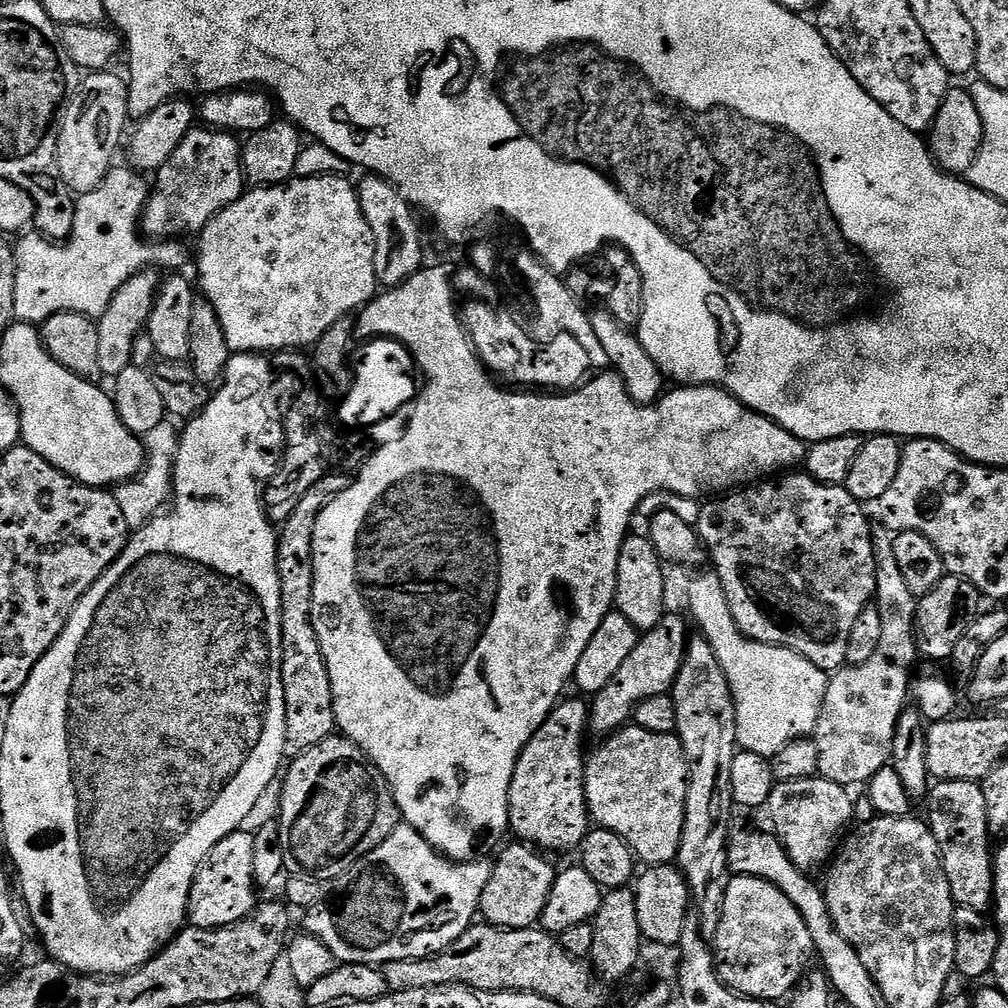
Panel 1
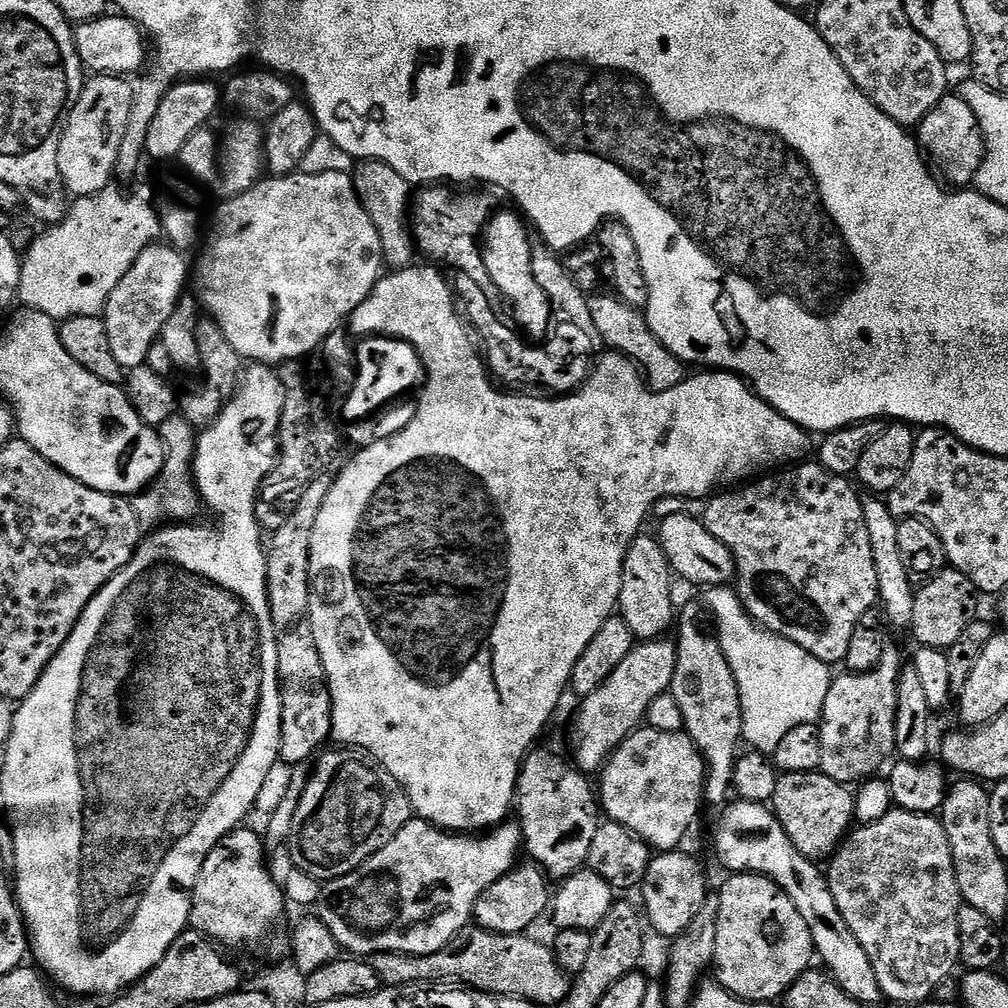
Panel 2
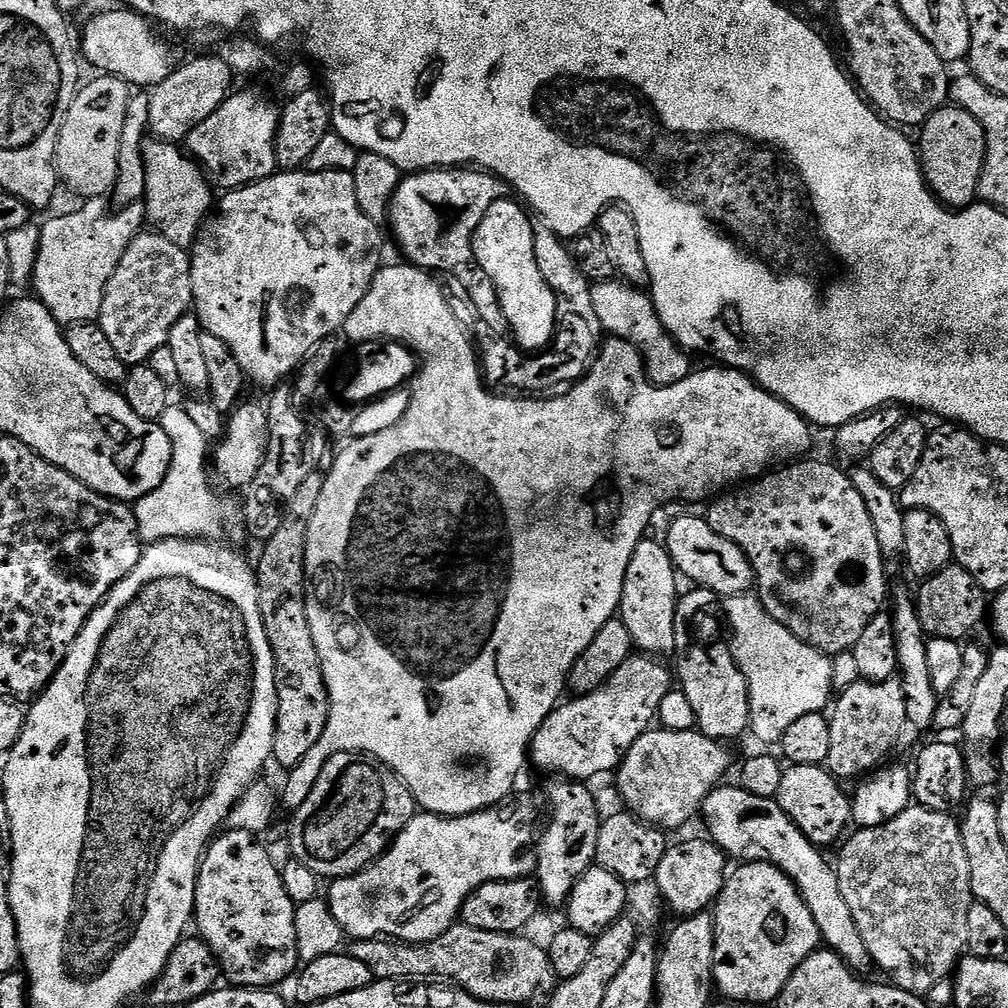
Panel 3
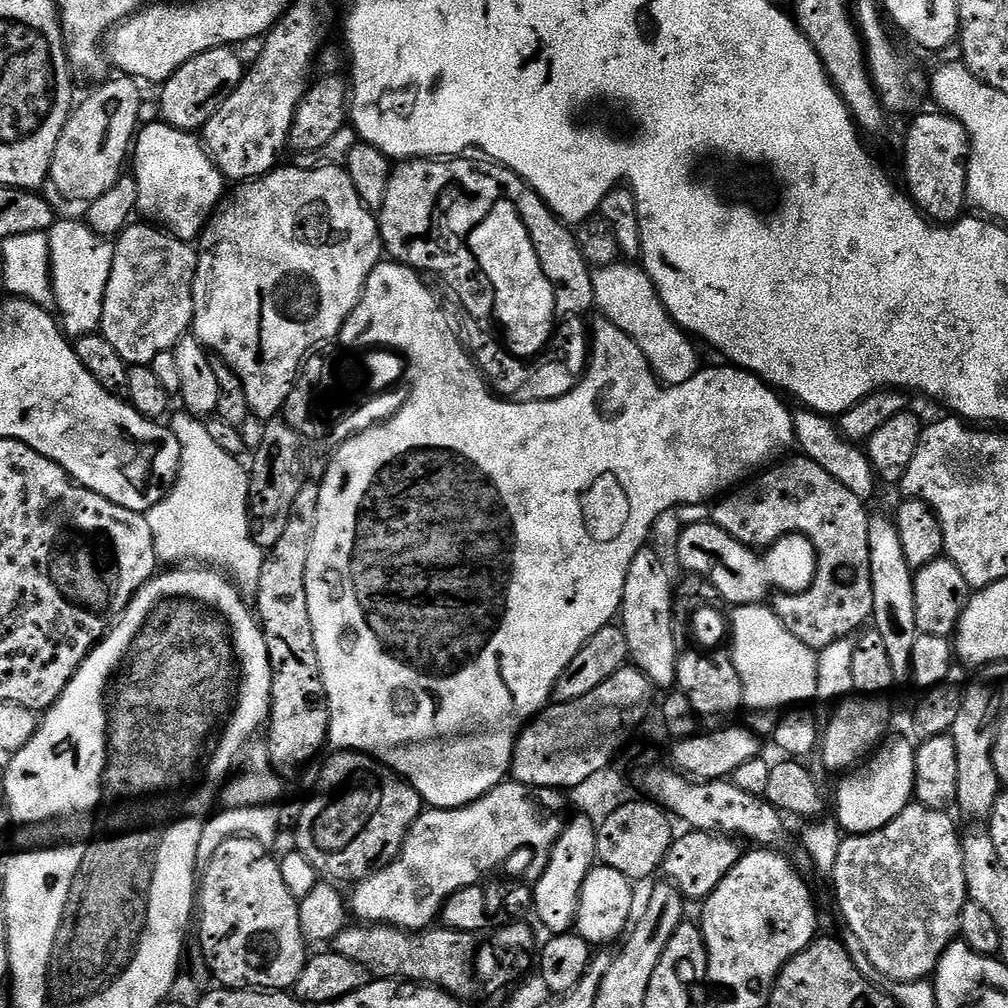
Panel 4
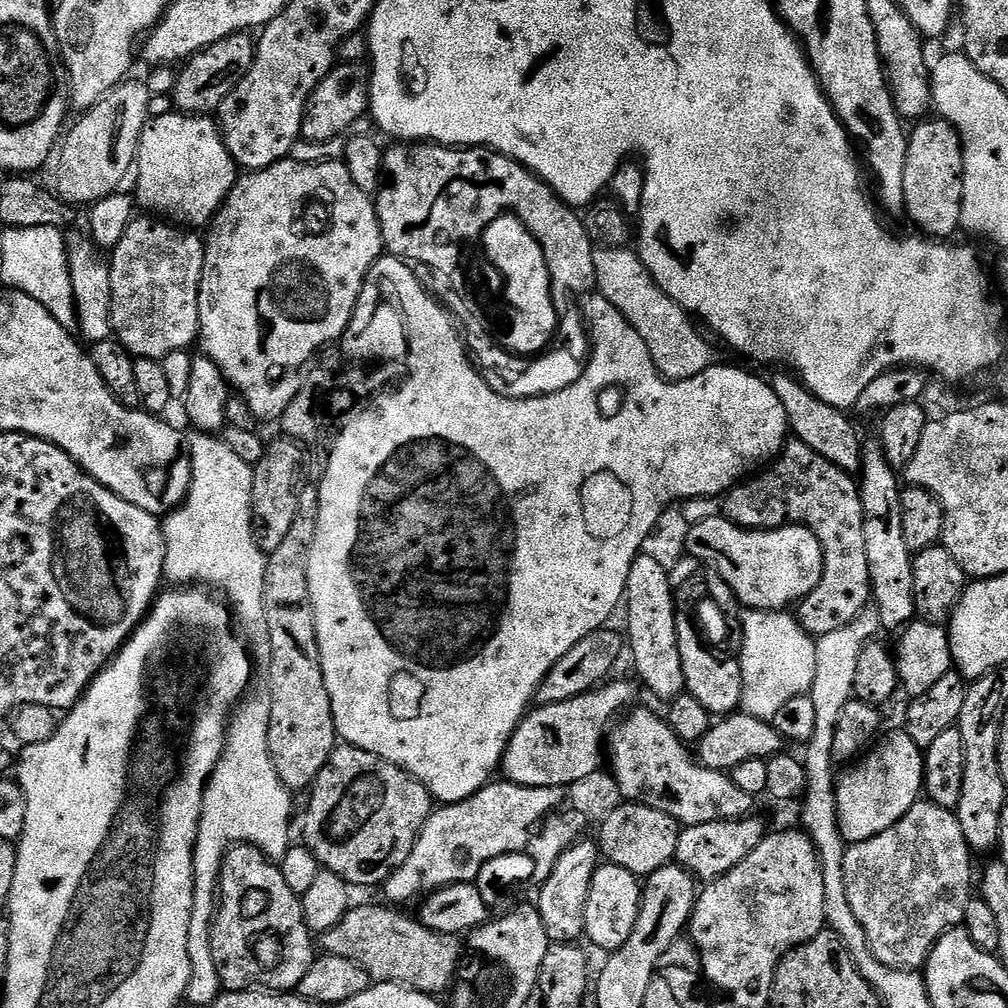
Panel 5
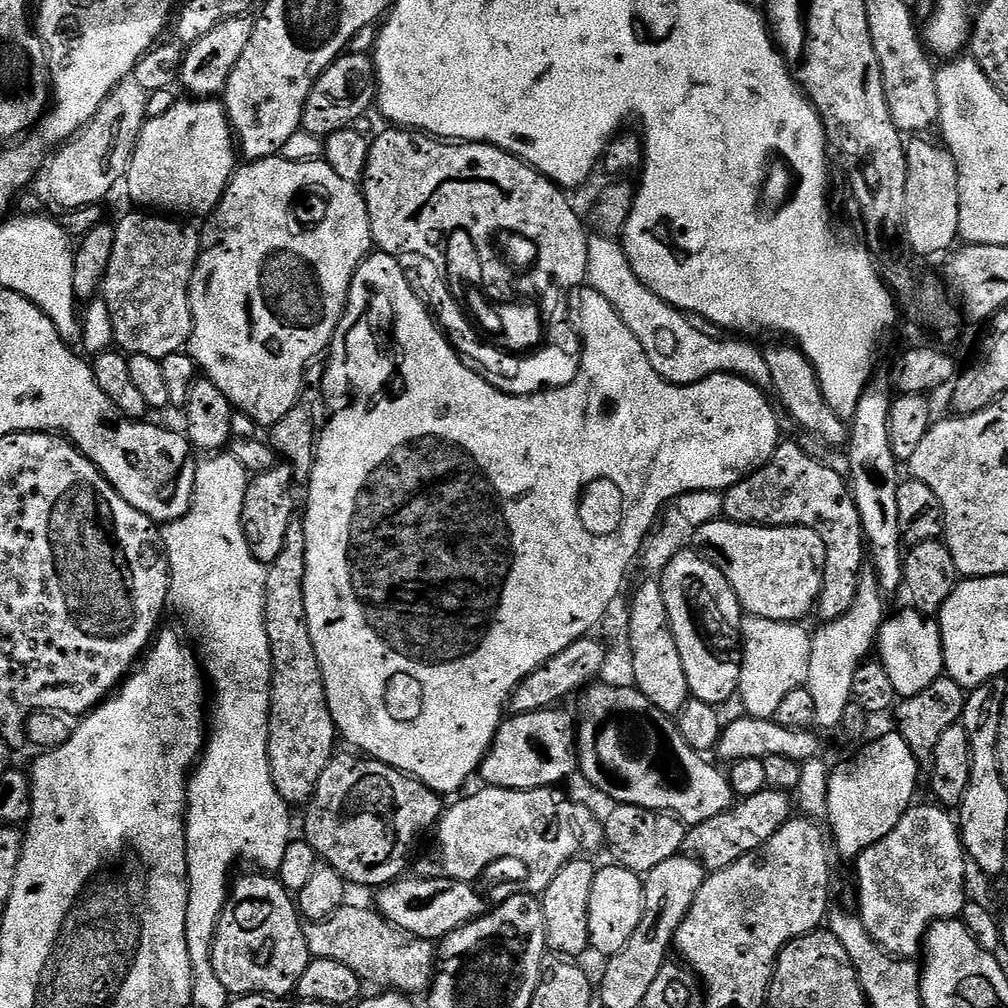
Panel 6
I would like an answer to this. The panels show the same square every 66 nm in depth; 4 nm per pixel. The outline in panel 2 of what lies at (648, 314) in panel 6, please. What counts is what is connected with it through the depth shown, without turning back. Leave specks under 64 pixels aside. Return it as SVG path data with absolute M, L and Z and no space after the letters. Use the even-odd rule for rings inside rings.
M592 294L588 296L590 324L595 335L608 343L613 352L621 352L632 359L632 363L640 369L647 385L653 392L665 392L678 386L682 379L682 361L670 354L651 330L648 329L647 315L639 308L631 308L615 294ZM596 327L596 330L595 328Z

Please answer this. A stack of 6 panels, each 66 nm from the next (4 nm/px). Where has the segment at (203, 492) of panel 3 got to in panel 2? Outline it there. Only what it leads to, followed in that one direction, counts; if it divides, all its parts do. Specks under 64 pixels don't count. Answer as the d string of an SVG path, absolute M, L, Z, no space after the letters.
M177 414L169 418L165 424L159 425L158 431L166 445L166 455L164 458L164 470L162 479L158 486L153 486L143 494L135 497L134 507L136 509L136 517L139 518L141 525L156 524L152 526L160 526L165 522L192 522L196 516L196 511L202 508L202 501L194 487L194 477L192 475L192 462L196 454L196 438L197 433L192 425L184 421L183 416Z

